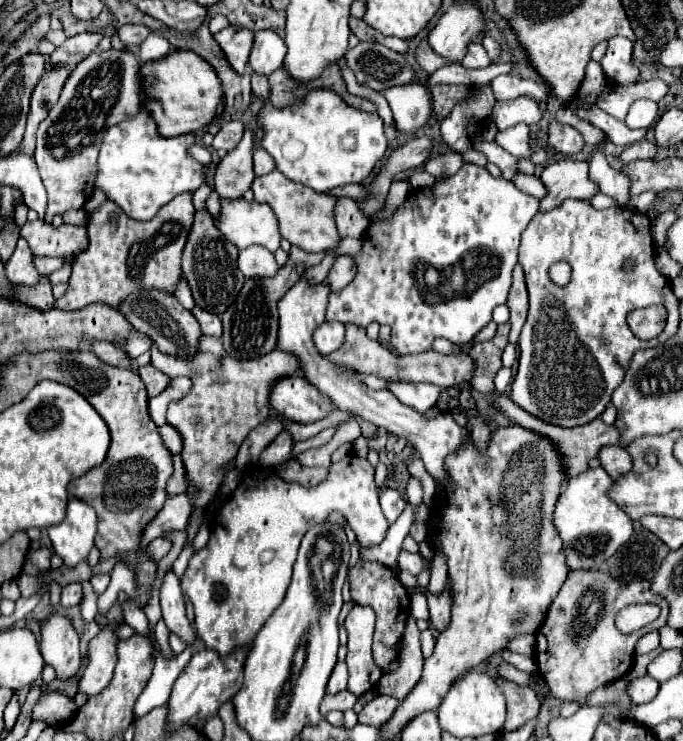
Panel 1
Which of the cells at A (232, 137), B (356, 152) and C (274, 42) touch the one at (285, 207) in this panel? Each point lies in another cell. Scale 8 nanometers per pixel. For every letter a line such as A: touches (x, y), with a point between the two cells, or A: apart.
A: apart
B: touches (300, 182)
C: apart

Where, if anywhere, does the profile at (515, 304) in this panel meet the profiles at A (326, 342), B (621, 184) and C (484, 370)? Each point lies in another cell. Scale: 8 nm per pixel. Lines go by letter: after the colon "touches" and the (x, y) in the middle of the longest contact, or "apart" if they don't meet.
A: apart
B: apart
C: touches (509, 331)

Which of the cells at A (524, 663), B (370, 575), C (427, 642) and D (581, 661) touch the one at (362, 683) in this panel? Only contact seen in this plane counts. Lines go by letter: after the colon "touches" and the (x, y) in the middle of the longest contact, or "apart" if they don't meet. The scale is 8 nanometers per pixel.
A: apart
B: touches (375, 619)
C: apart
D: apart

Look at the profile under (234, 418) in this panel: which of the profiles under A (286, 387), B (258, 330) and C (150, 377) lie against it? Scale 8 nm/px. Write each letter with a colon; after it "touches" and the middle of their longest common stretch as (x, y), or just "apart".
A: touches (277, 380)
B: touches (243, 359)
C: touches (160, 370)

